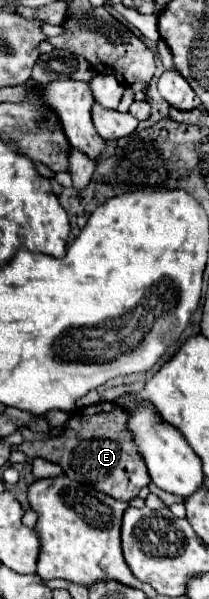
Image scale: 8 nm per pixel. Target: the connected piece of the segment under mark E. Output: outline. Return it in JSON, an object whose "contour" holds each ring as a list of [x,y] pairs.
{"contour":[[[100,401],[96,405],[78,409],[60,437],[24,441],[16,449],[28,457],[42,457],[58,463],[68,479],[86,483],[120,501],[134,499],[138,491],[150,483],[146,463],[138,453],[132,433],[128,433],[128,411],[116,403]]]}

